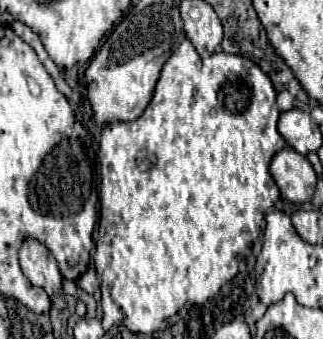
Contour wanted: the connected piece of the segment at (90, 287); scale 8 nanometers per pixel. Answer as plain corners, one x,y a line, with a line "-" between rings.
90,266
78,280
76,280
76,284
84,290
84,292
88,292
88,294
94,294
98,288
100,288
100,282
98,282
98,276
96,276
96,272
94,272
94,268

